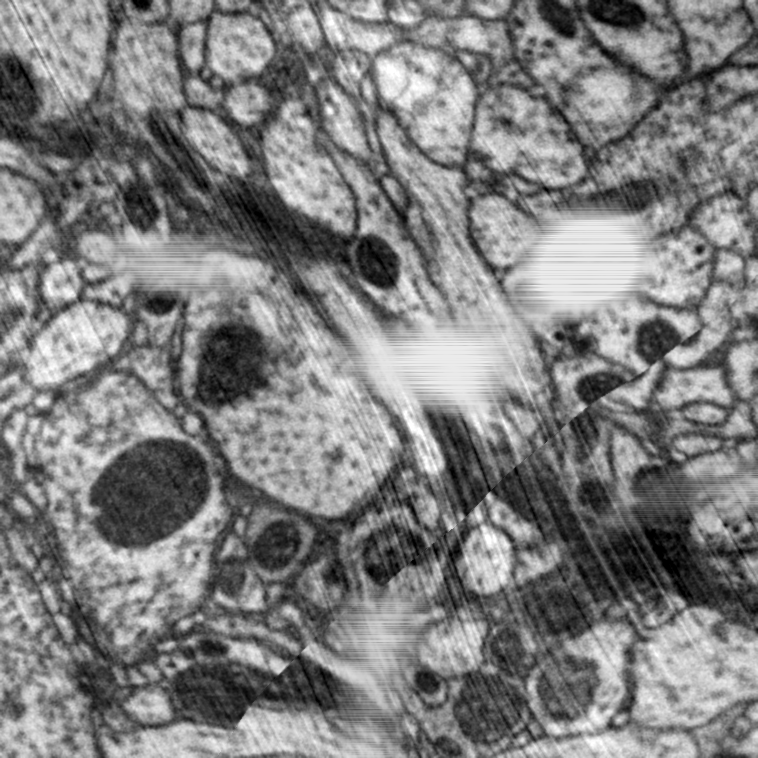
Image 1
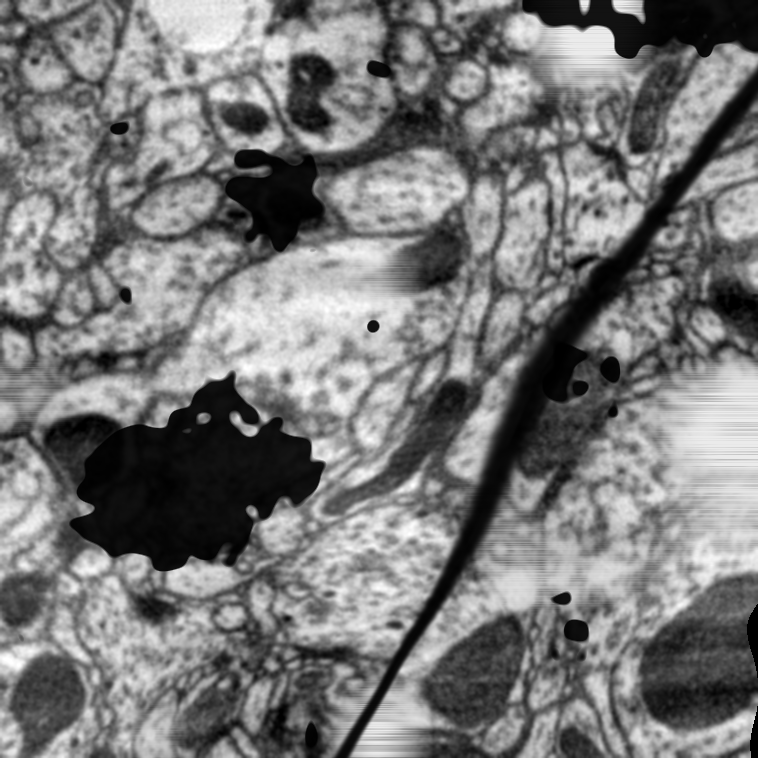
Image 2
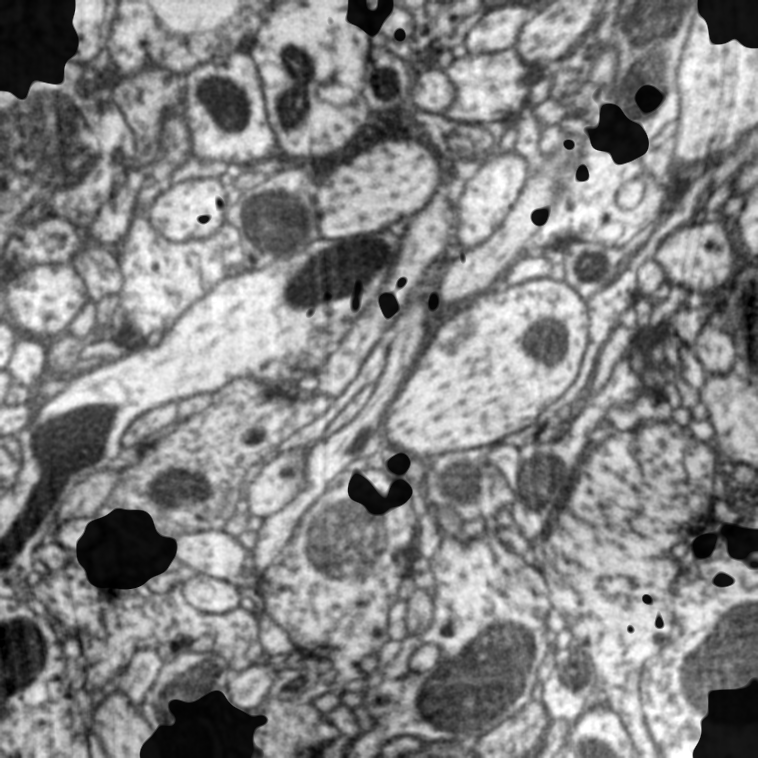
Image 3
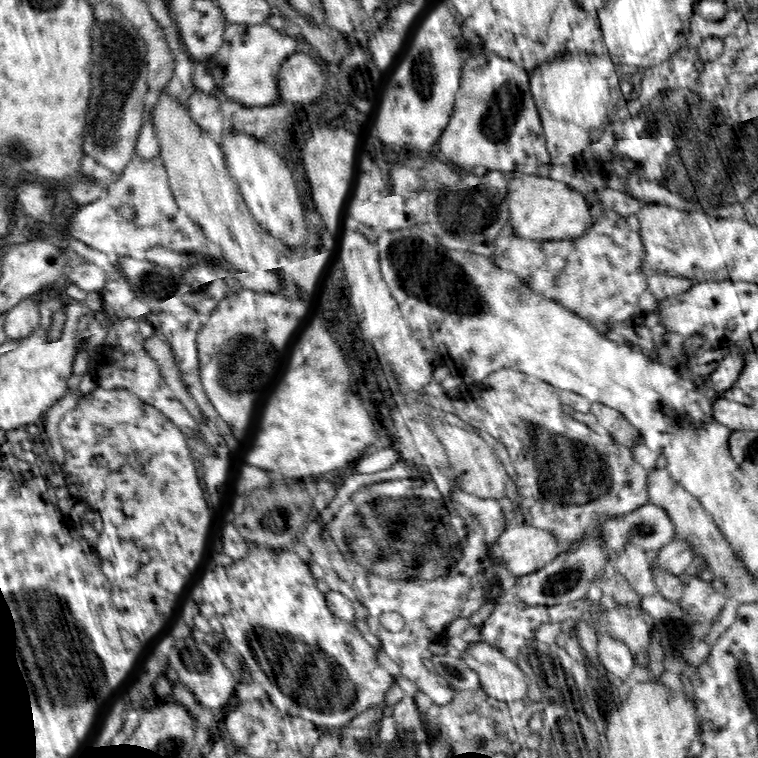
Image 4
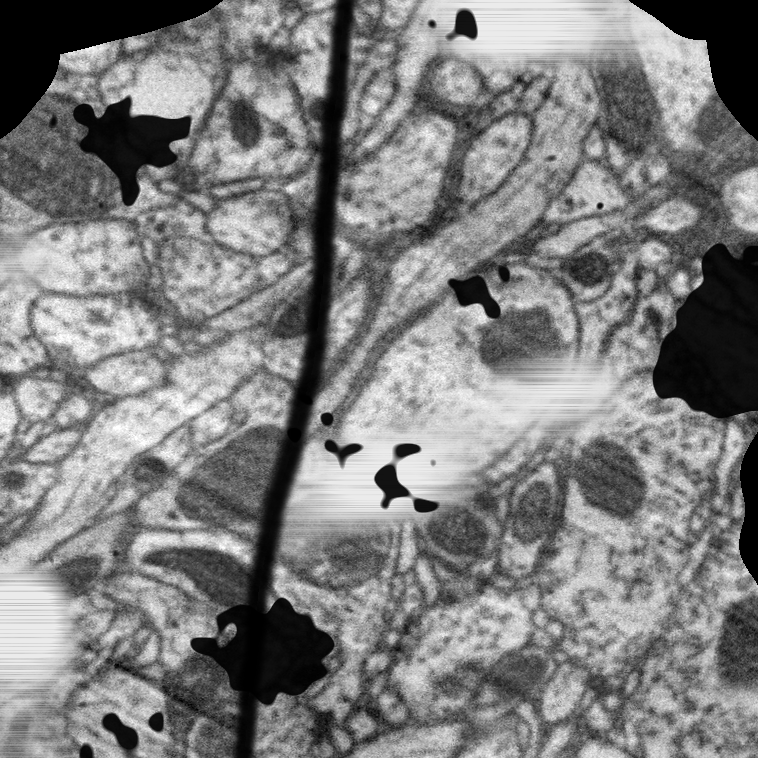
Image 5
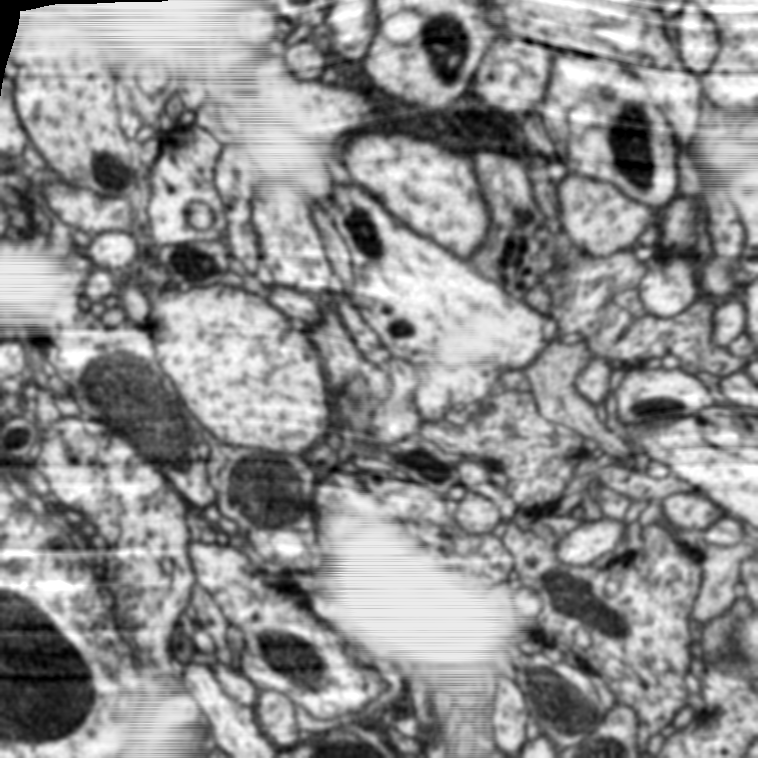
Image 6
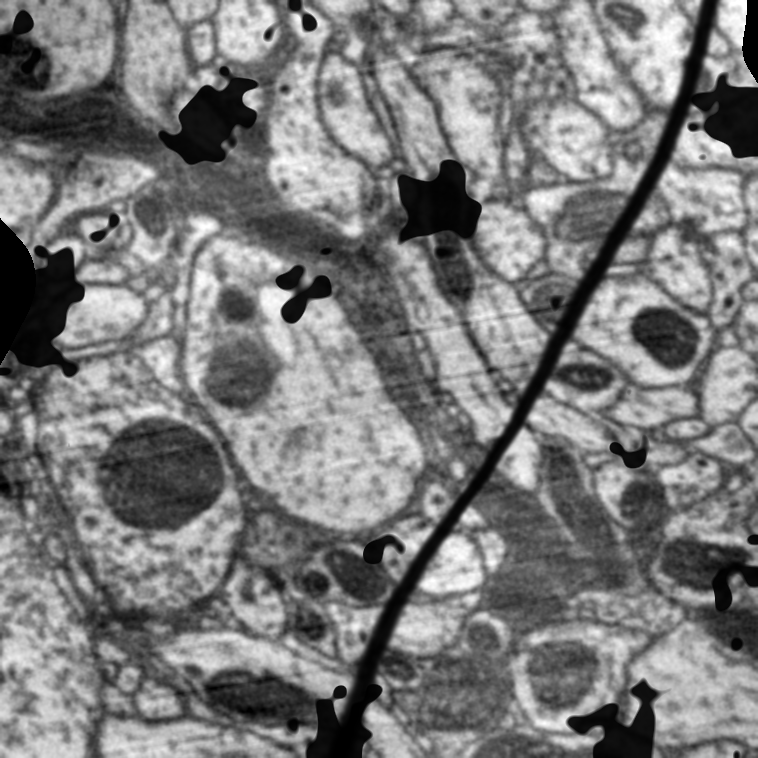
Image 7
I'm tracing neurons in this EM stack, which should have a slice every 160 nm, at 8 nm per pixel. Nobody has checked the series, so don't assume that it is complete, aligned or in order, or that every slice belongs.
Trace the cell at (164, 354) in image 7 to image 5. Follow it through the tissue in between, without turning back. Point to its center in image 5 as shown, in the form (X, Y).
(645, 343)

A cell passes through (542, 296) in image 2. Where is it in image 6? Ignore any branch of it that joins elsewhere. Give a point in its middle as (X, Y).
(305, 307)

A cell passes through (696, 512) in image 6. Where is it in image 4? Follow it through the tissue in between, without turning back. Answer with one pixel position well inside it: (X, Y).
(569, 577)

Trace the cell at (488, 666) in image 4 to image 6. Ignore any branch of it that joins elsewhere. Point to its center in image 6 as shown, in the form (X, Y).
(510, 715)

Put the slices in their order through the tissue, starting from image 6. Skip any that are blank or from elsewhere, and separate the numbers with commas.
6, 2, 3, 4, 5, 1, 7

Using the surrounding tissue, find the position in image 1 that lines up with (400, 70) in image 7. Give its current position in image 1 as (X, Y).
(377, 83)

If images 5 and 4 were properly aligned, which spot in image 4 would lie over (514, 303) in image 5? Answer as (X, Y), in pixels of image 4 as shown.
(268, 324)

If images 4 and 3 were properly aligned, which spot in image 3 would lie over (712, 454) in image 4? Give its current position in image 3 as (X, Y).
(31, 471)

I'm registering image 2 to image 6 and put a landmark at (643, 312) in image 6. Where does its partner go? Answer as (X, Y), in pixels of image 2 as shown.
(99, 309)

